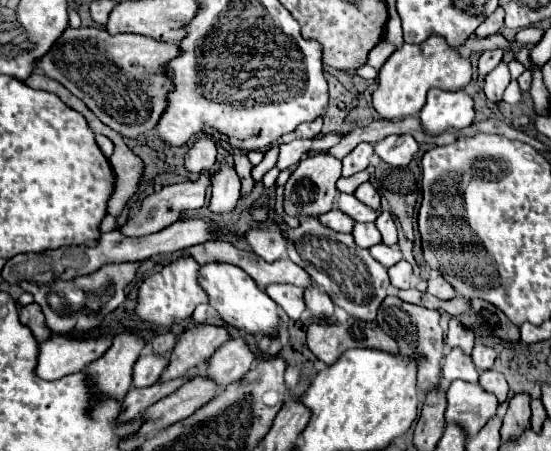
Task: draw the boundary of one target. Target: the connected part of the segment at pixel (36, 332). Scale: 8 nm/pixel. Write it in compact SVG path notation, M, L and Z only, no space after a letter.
M33 302L33 304L23 306L21 312L19 312L19 316L21 316L21 324L25 324L33 332L33 336L35 336L35 340L39 344L45 342L51 336L49 328L45 326L45 318L43 318L43 312L41 312L39 304Z

